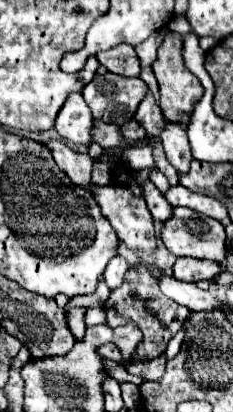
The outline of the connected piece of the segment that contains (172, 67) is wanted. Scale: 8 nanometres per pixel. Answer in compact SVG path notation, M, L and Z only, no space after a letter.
M176 32L166 34L162 46L158 48L158 58L152 64L152 70L154 70L154 74L158 78L158 84L160 84L160 108L162 108L164 118L172 124L188 126L192 106L196 106L196 102L202 98L204 88L202 88L200 80L184 66L182 58L180 58L180 38L182 36L176 34Z

